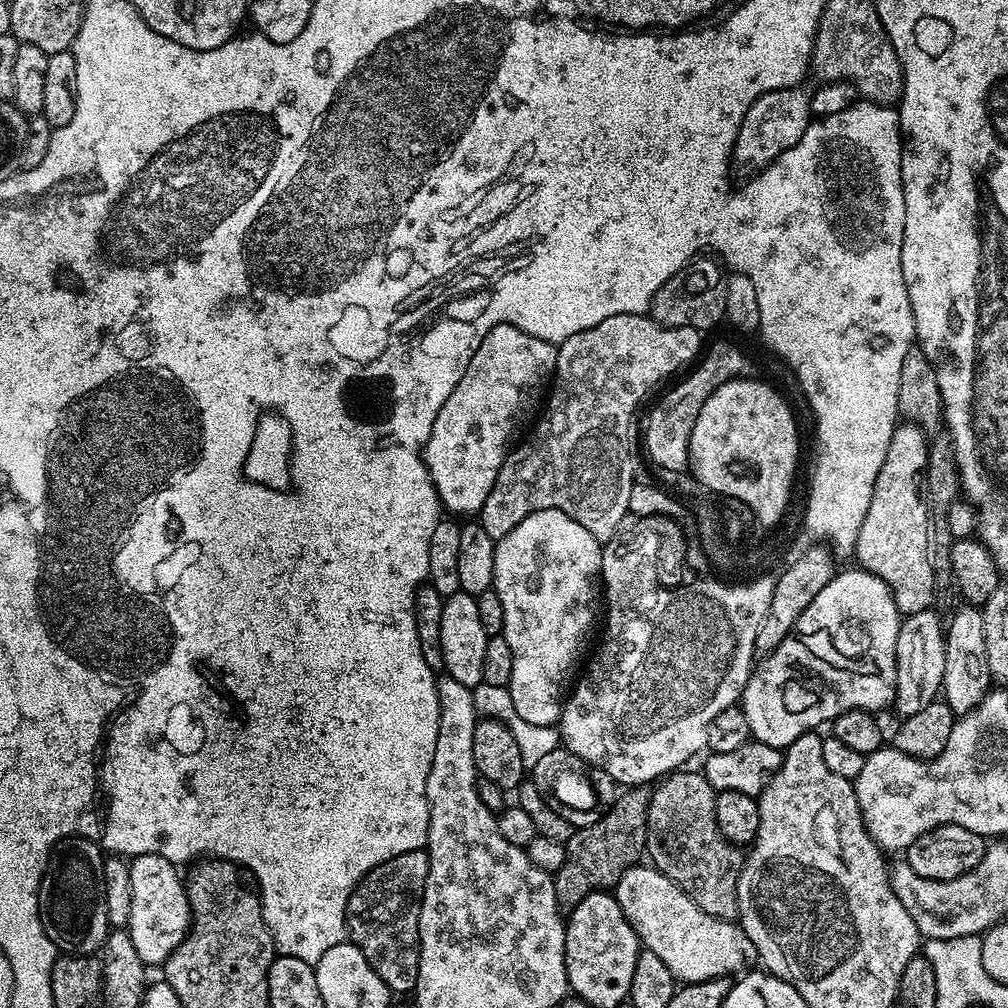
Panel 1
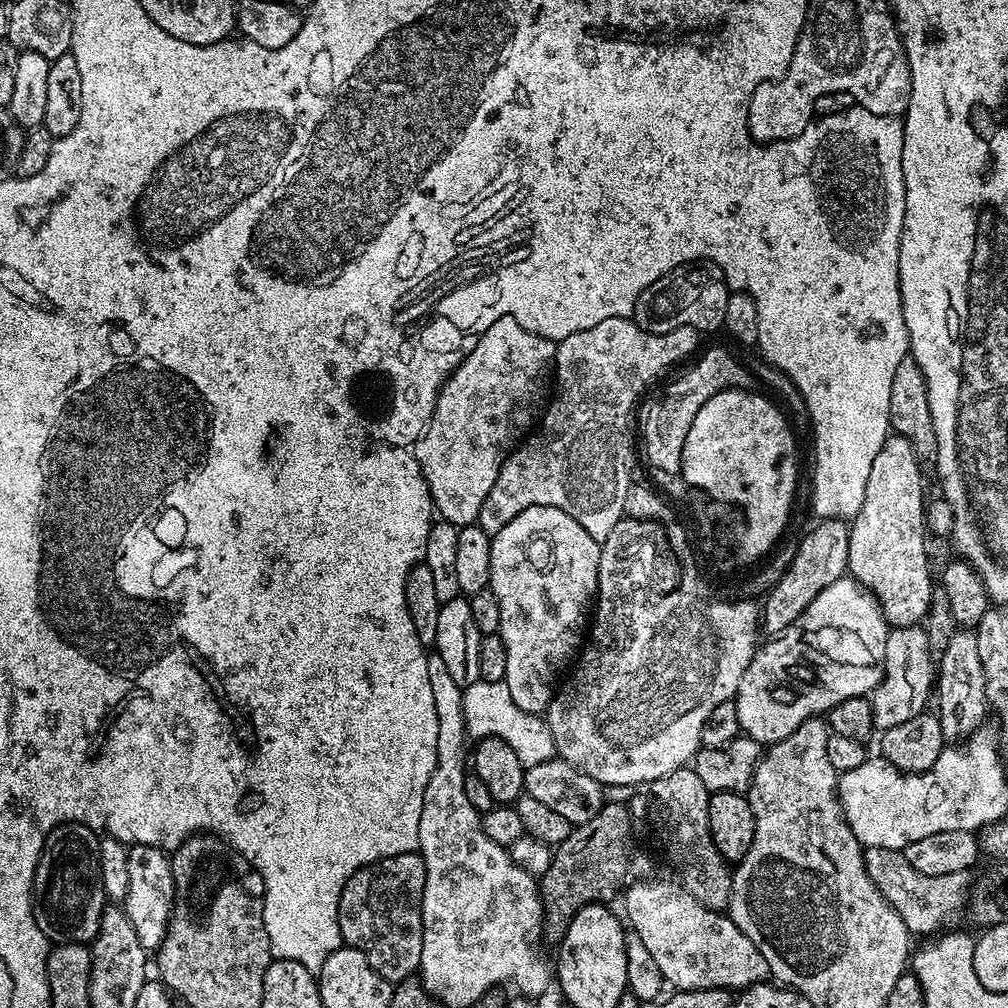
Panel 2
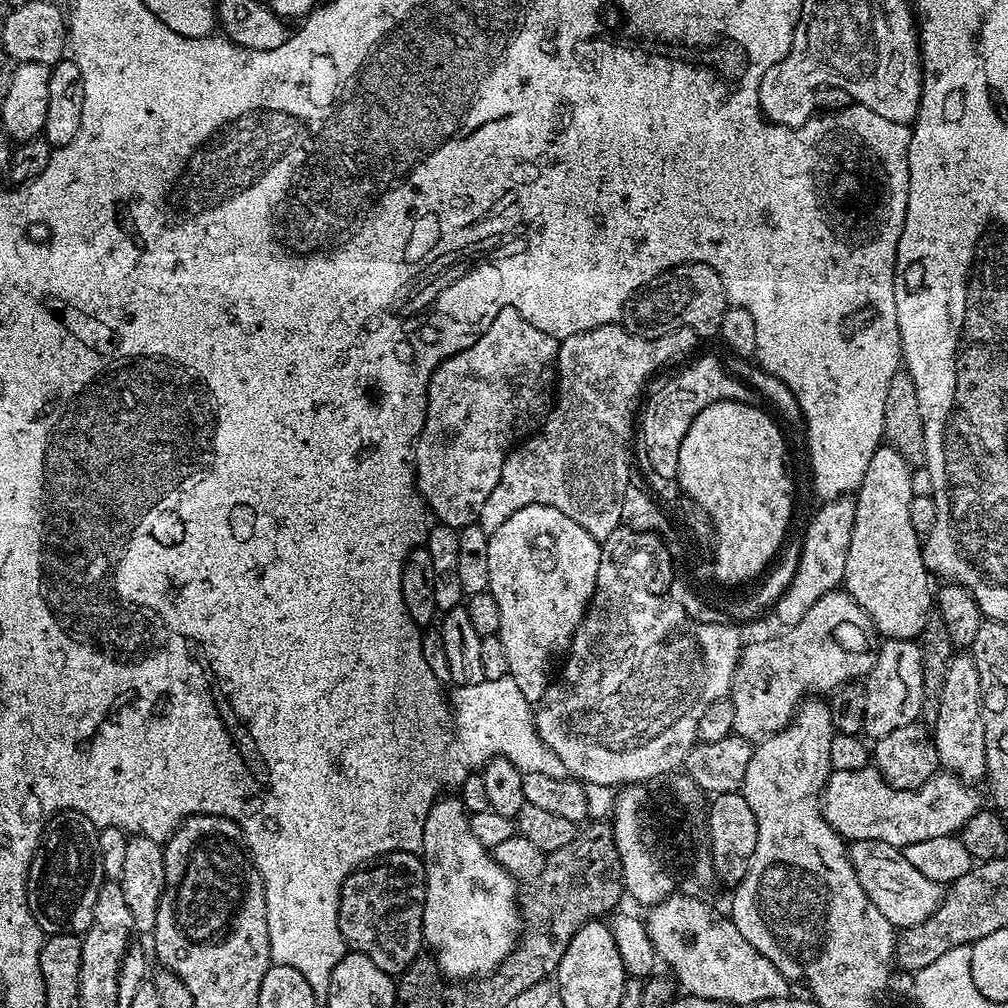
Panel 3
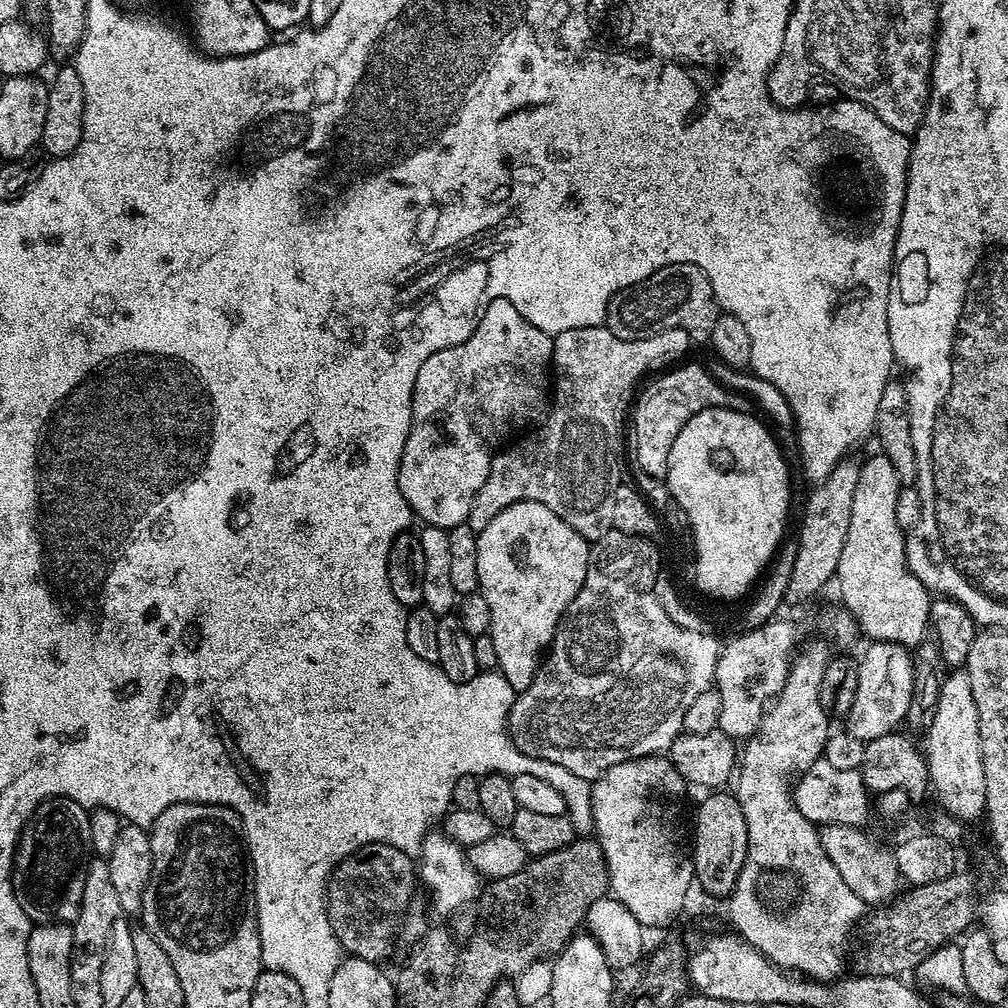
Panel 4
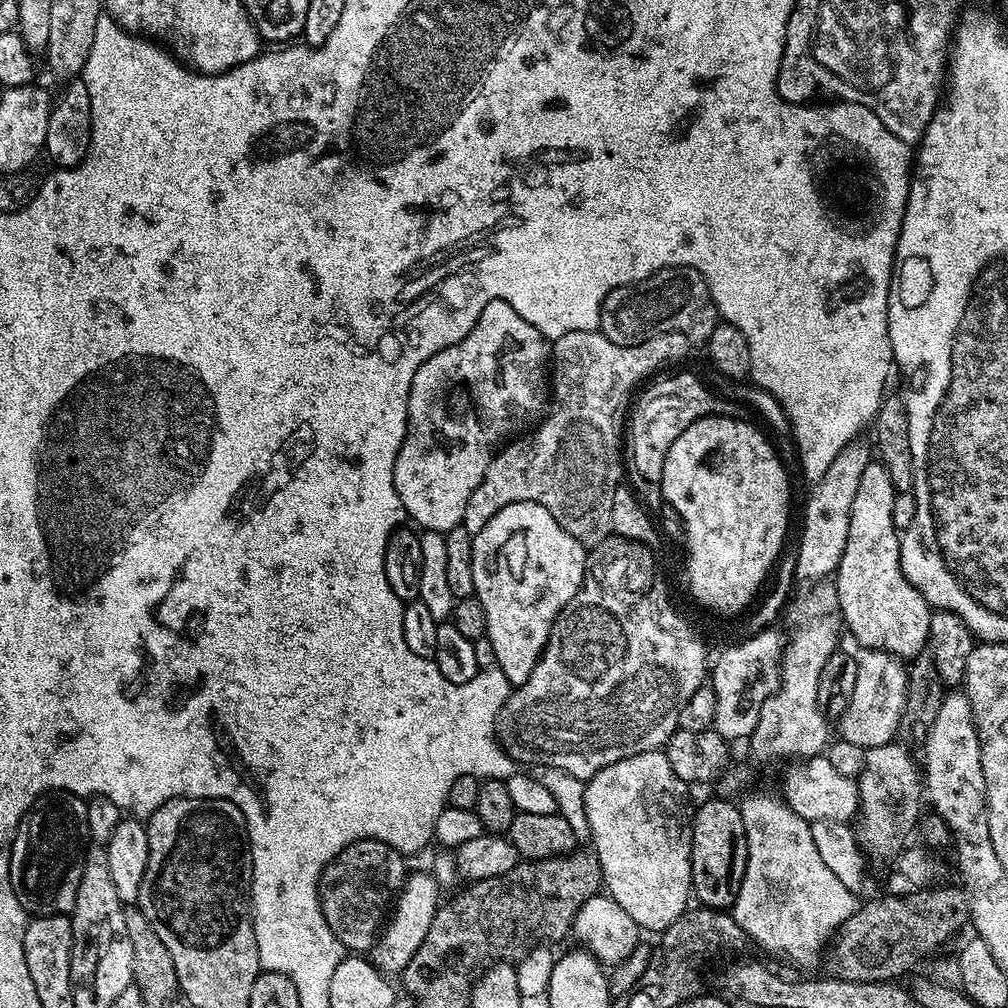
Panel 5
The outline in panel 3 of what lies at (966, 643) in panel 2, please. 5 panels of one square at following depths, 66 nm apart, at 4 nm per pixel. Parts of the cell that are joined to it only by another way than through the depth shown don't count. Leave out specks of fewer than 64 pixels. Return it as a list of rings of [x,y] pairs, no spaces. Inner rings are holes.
[[[971,654],[953,655],[948,663],[938,718],[934,725],[934,739],[941,765],[957,780],[972,782],[971,780],[980,780],[986,775],[984,707],[980,701],[978,666]]]

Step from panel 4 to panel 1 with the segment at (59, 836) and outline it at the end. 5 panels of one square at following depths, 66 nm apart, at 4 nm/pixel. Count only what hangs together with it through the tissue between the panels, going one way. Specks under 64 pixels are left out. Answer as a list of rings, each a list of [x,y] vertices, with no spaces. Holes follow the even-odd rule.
[[[81,836],[63,841],[49,859],[40,883],[38,910],[42,918],[42,930],[46,930],[46,938],[54,942],[57,953],[96,956],[108,941],[110,925],[104,889],[105,859],[105,853],[94,841],[84,840]]]

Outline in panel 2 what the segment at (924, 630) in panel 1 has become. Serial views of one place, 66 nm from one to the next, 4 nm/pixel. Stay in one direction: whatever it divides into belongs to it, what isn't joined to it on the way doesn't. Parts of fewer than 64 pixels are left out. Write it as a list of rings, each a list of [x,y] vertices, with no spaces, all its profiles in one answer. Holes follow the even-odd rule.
[[[923,627],[892,628],[886,642],[884,680],[870,693],[877,729],[898,726],[914,718],[914,714],[925,711],[929,707],[928,696],[930,700],[933,695],[937,675],[938,664]]]

